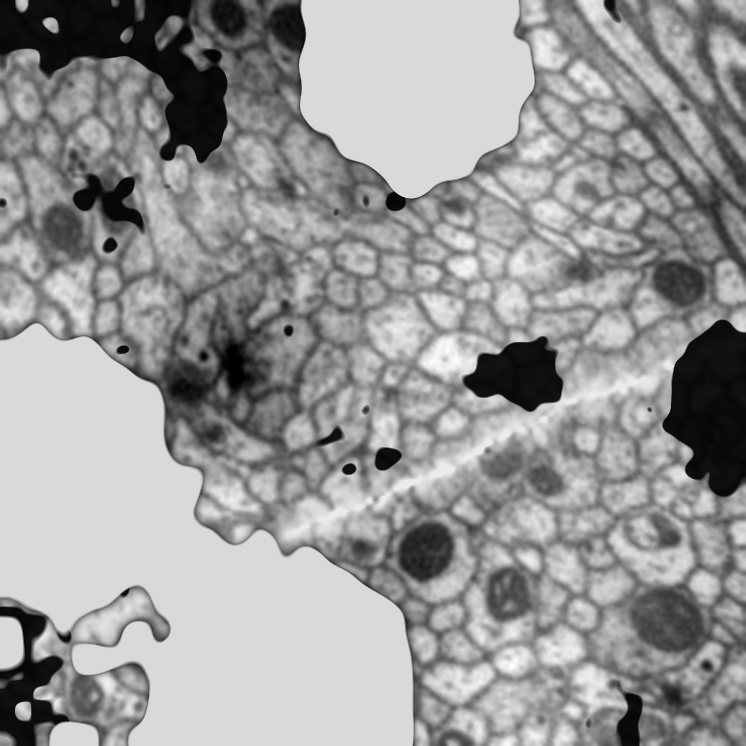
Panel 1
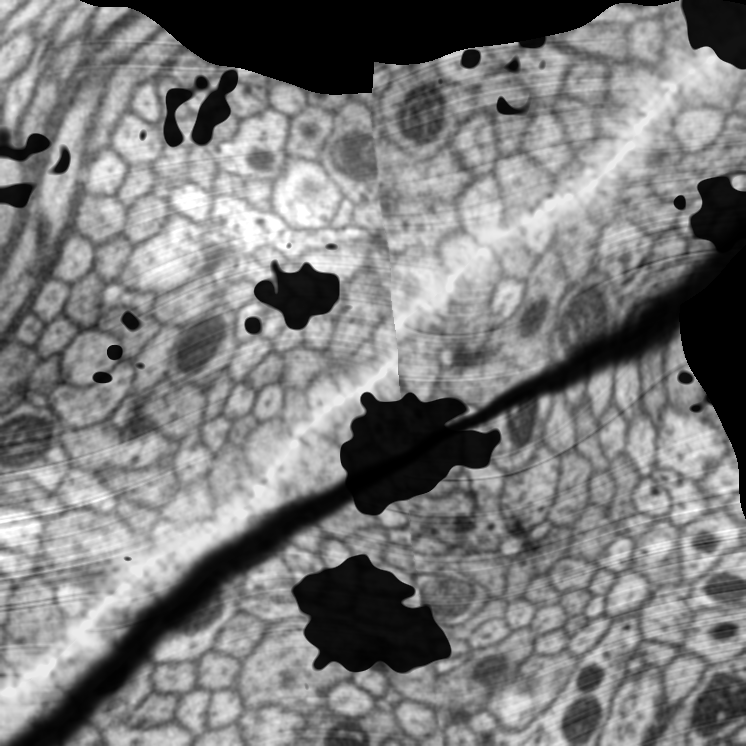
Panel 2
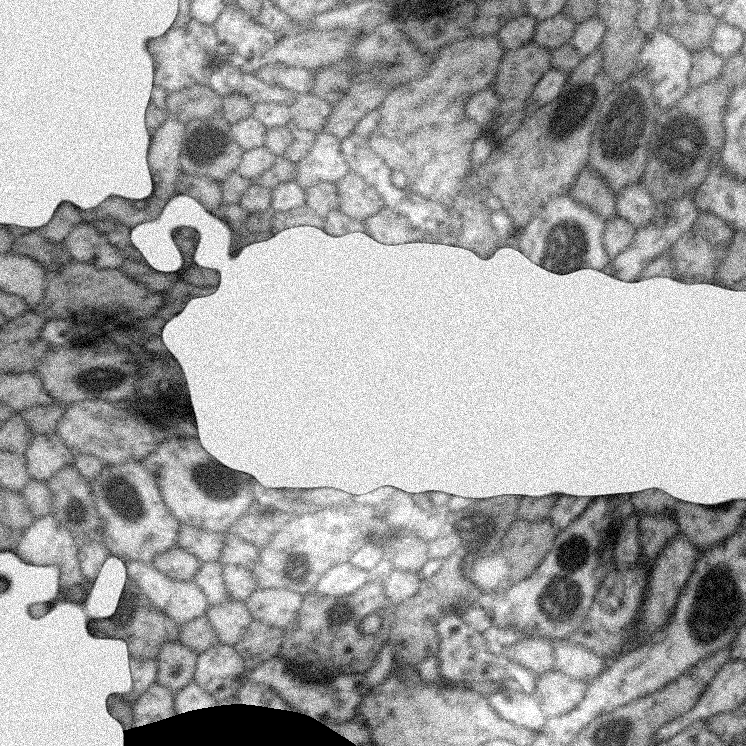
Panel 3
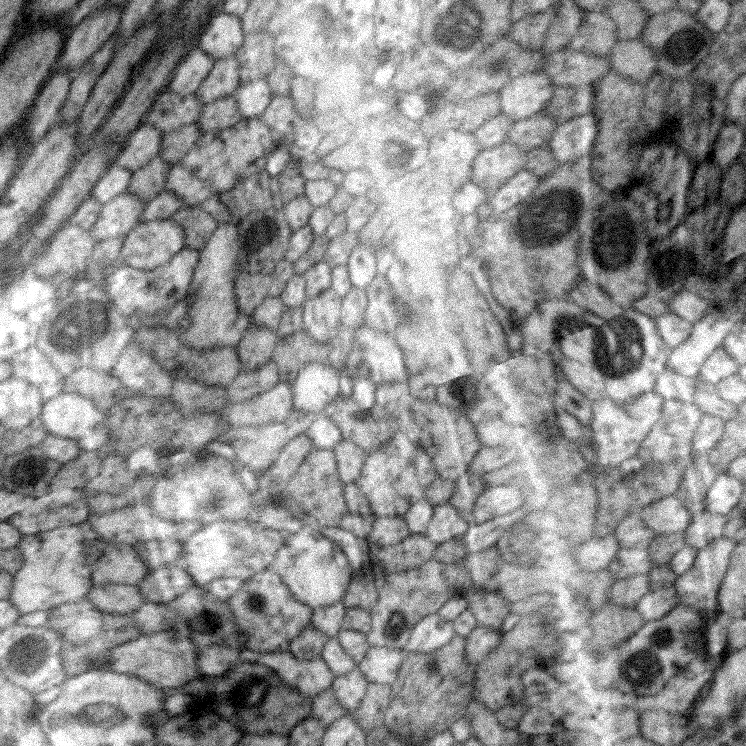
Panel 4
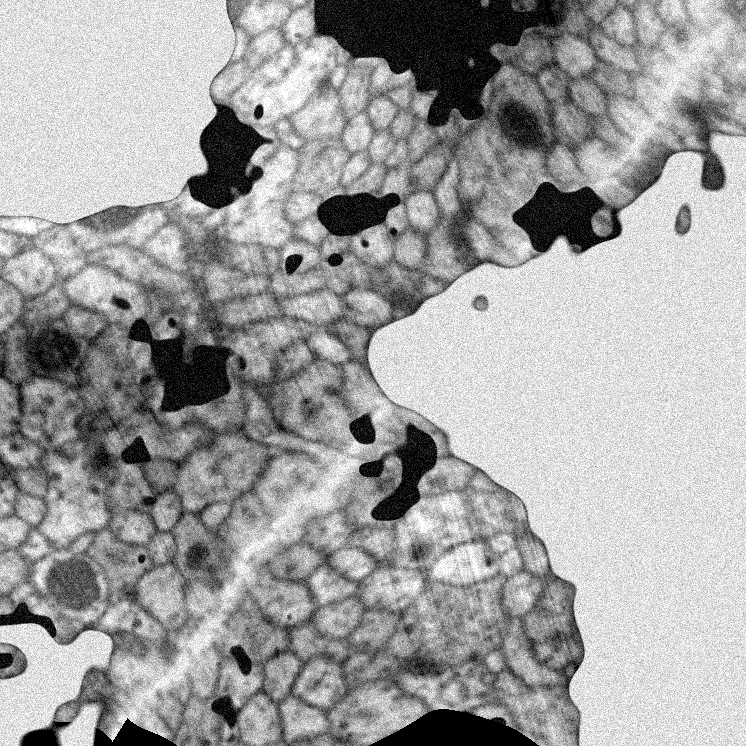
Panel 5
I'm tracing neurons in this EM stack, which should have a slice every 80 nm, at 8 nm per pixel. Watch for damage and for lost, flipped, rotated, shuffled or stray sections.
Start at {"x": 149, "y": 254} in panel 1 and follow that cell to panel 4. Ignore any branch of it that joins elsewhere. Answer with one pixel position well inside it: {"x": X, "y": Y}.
{"x": 592, "y": 299}

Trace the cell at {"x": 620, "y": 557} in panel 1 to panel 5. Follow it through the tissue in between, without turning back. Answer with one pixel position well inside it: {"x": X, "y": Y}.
{"x": 79, "y": 503}

